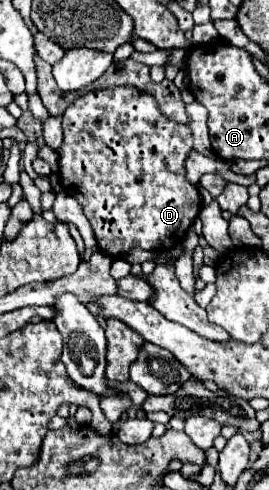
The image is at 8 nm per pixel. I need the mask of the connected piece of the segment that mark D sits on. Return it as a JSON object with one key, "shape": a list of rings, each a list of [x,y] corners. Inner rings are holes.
{"shape":[[[114,86],[114,88],[104,88],[104,90],[92,90],[84,96],[80,96],[74,104],[68,106],[68,110],[62,114],[62,128],[64,128],[64,142],[58,150],[58,166],[60,166],[60,186],[62,190],[72,196],[78,204],[82,204],[84,214],[88,218],[88,222],[92,224],[94,230],[94,238],[98,242],[98,248],[112,256],[112,258],[126,258],[126,254],[130,254],[132,248],[142,248],[142,250],[156,250],[156,252],[168,252],[174,246],[182,244],[182,240],[186,238],[186,232],[190,230],[194,218],[198,216],[200,208],[202,208],[202,198],[198,194],[198,188],[192,186],[186,176],[184,176],[184,160],[188,156],[188,152],[192,150],[192,132],[186,124],[174,122],[170,118],[166,118],[158,108],[156,102],[150,94],[142,94],[136,88],[130,86]]]}

